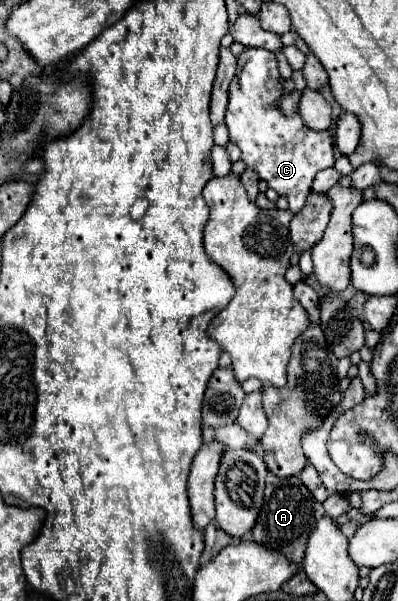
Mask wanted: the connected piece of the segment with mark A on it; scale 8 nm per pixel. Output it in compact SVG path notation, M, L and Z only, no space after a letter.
M273 472L267 474L267 482L265 482L265 498L263 498L263 508L257 516L257 522L251 530L253 540L269 550L281 552L285 554L291 562L301 564L303 556L305 556L305 546L307 546L307 538L309 532L315 530L317 520L321 520L325 514L321 502L317 502L311 492L305 488L305 484L297 478L279 478Z

